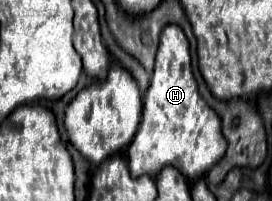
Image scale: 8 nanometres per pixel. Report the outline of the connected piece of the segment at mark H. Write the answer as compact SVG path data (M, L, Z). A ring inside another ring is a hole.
M169 24L161 32L151 86L143 98L141 124L127 148L129 170L135 178L141 174L155 178L163 166L175 166L189 180L197 180L225 156L225 150L227 142L223 136L221 118L199 94L191 70L189 40L177 24Z

